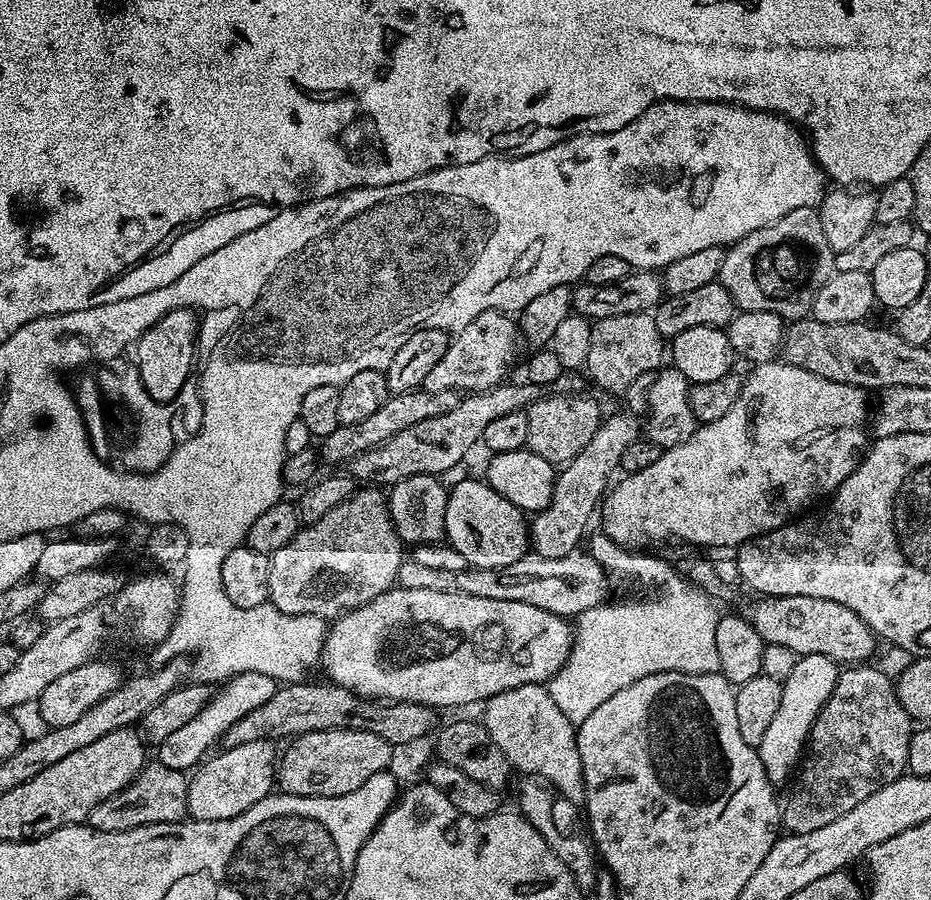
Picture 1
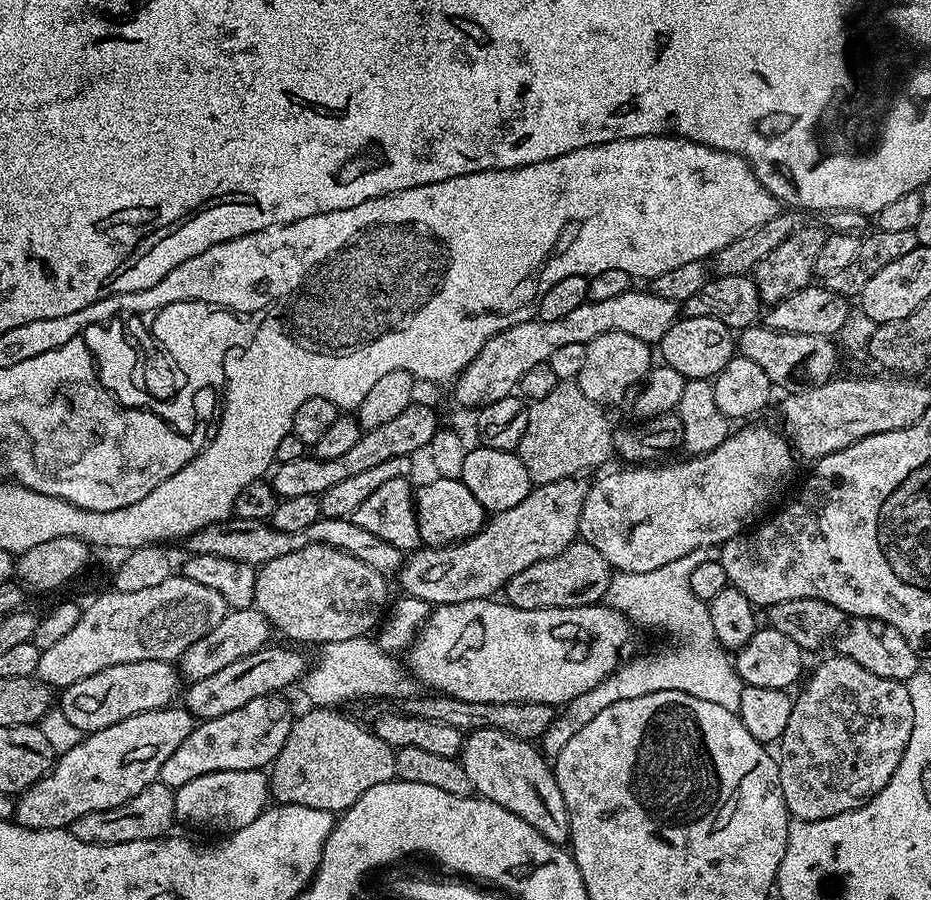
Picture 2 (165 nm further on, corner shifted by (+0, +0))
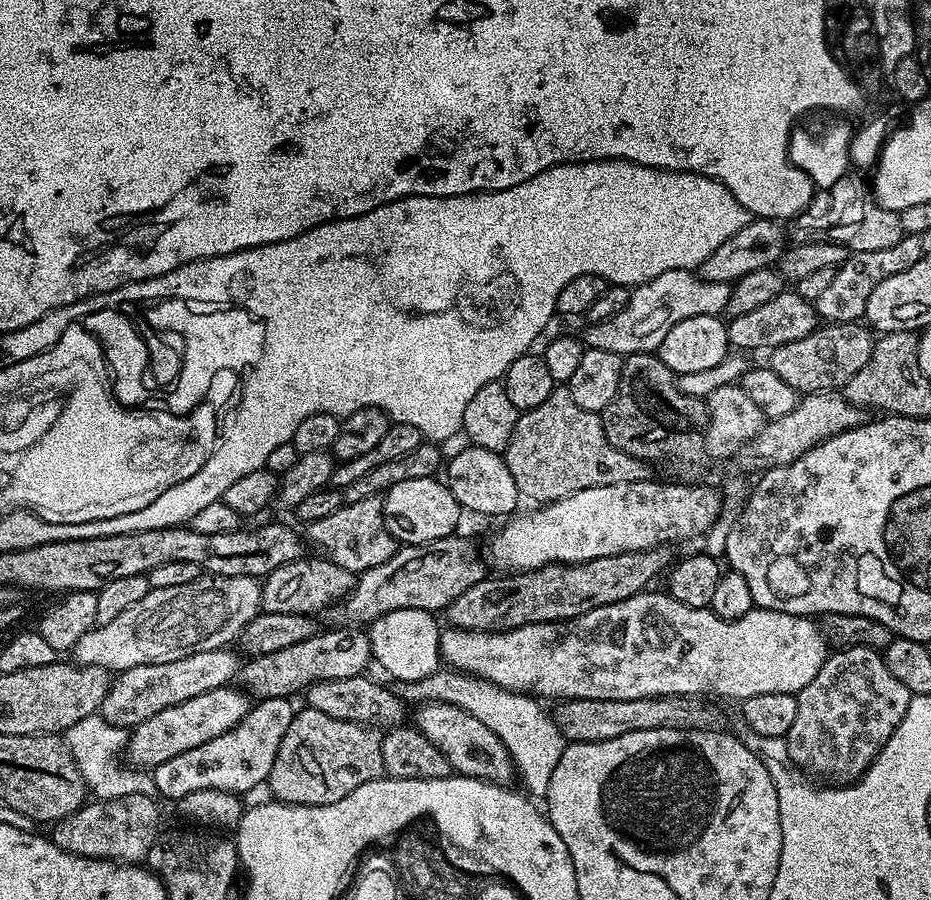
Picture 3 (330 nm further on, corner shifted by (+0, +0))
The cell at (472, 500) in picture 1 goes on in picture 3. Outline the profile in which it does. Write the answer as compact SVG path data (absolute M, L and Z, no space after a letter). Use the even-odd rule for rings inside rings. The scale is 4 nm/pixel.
M436 476L426 478L410 478L410 482L398 482L398 486L390 486L382 496L384 502L384 517L386 518L386 530L395 538L397 545L429 544L435 540L441 540L453 535L460 524L462 509L460 503L450 494L447 483Z

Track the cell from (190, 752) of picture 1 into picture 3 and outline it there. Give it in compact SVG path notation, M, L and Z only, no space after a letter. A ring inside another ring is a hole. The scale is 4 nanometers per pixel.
M287 696L256 700L246 718L242 718L234 730L226 730L226 734L218 734L218 738L210 738L210 742L202 742L202 746L194 746L194 750L186 750L186 754L174 754L174 758L151 769L157 793L164 795L169 802L175 802L196 790L245 794L254 791L259 784L261 787L274 766L274 758L278 758L282 738L286 738L286 730L294 715L292 703Z

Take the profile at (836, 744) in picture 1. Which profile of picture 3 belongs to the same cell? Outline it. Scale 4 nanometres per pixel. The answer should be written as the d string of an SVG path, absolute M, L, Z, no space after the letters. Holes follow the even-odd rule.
M854 646L833 651L824 659L822 670L818 670L818 674L814 674L814 678L806 682L801 692L795 693L798 714L786 737L788 757L809 777L819 778L836 786L851 784L860 779L860 775L871 766L882 746L886 746L890 734L898 730L898 722L906 718L912 697L912 692L906 690L906 686L902 686L902 682L898 682L894 674L890 674L890 666L886 666L883 655L877 649Z

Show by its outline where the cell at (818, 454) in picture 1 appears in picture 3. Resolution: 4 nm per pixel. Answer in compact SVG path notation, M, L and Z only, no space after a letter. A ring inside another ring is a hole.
M655 478L639 480L638 482L630 482L629 484L615 484L614 486L594 486L586 490L578 490L574 494L570 494L561 500L554 500L545 503L543 506L536 506L533 512L521 511L519 514L513 515L511 518L505 519L504 524L492 536L492 541L488 544L488 560L487 563L497 569L500 574L515 574L518 572L530 571L534 568L545 567L547 564L584 564L590 559L606 558L607 555L626 554L630 551L645 551L648 548L658 547L660 545L672 546L675 540L688 540L691 536L696 538L703 537L704 533L712 523L720 516L720 506L722 496L719 491L716 492L712 488L703 488L700 484L659 484Z

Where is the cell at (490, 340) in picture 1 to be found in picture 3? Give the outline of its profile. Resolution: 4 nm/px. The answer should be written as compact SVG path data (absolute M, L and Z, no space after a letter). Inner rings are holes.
M686 268L666 270L666 274L650 278L650 282L635 285L629 291L626 306L622 306L614 318L588 324L582 340L589 348L606 350L621 358L643 352L655 353L662 346L662 338L666 338L666 334L670 334L671 328L678 326L678 322L699 316L720 316L728 307L731 293L732 285L706 282L695 271Z

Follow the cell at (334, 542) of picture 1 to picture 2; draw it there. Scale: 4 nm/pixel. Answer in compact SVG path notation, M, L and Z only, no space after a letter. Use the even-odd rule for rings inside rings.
M311 544L302 550L294 550L294 554L282 554L282 558L259 565L254 582L254 607L279 635L281 632L288 639L285 641L323 646L369 635L373 631L371 628L381 623L389 607L388 584L385 576L366 566L366 562L325 544Z

